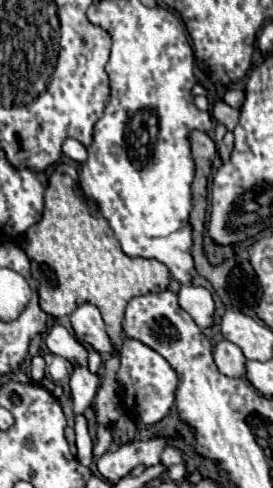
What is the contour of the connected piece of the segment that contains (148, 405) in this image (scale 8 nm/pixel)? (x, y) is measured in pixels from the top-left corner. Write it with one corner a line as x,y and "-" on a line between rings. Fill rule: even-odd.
124,339
124,347
120,351
120,369
116,373
116,381
124,389
124,407
130,417
142,421
144,425
158,423
164,415
168,415
174,405
174,391
178,385
178,377
168,361
146,347
136,339

